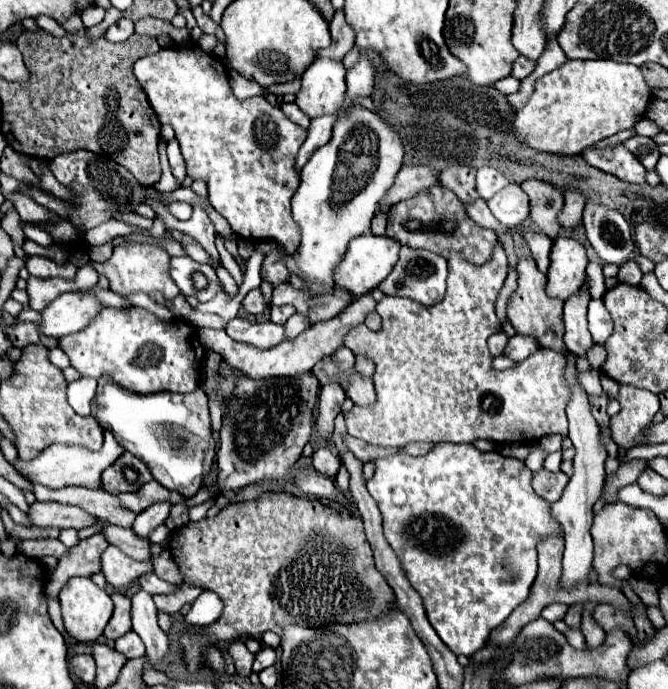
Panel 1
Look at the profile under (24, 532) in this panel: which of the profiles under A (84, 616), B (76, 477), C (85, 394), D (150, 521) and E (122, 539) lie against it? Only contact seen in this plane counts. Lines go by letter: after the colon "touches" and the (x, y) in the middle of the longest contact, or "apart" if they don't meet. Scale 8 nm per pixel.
A: apart
B: apart
C: apart
D: apart
E: apart

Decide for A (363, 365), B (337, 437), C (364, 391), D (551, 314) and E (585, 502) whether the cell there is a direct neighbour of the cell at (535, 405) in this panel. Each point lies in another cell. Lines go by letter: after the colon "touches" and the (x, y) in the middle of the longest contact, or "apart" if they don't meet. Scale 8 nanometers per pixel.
A: touches (370, 360)
B: touches (345, 424)
C: touches (375, 396)
D: touches (553, 350)
E: touches (568, 392)

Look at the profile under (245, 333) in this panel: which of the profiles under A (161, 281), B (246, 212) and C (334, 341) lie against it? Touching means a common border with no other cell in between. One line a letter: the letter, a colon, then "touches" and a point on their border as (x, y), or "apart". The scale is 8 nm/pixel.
A: apart
B: apart
C: touches (249, 344)

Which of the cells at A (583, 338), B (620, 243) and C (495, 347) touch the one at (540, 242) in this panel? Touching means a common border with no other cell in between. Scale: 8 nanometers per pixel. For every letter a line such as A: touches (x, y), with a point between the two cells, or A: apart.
A: apart
B: apart
C: apart

